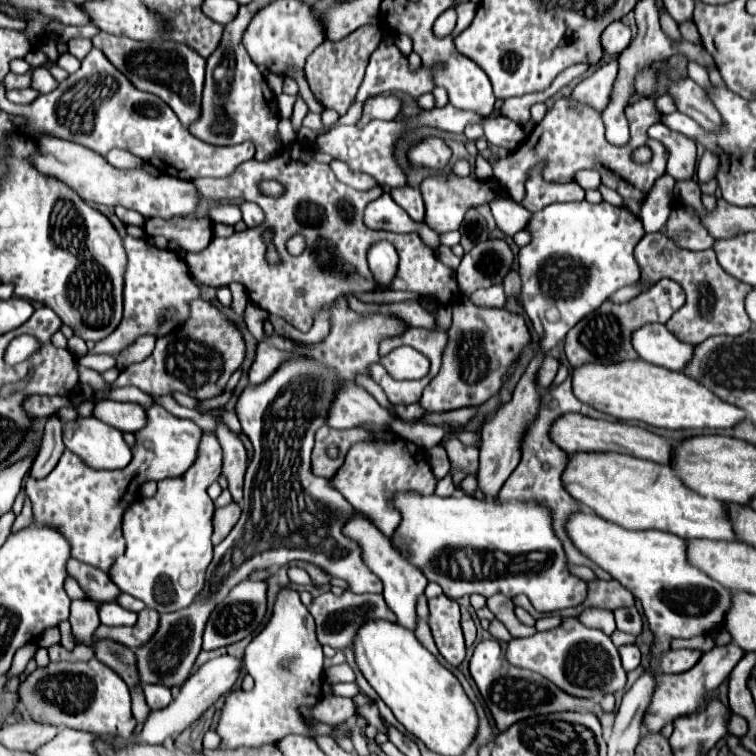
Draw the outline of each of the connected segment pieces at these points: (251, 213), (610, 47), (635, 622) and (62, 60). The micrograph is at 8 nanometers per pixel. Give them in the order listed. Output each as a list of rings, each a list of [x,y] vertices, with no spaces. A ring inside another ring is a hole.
[[[243,202],[243,204],[241,204],[241,212],[243,212],[243,222],[245,222],[249,228],[263,226],[265,214],[263,214],[263,210],[261,210],[257,204],[253,204],[253,202]]]
[[[625,22],[609,24],[609,28],[603,32],[601,44],[607,54],[621,54],[631,44],[631,28]]]
[[[631,606],[631,608],[617,608],[613,614],[615,614],[617,628],[621,632],[629,632],[633,636],[639,636],[639,632],[643,628],[643,622],[641,622],[641,616],[639,616],[635,606]]]
[[[69,52],[61,54],[61,56],[59,56],[59,60],[57,60],[57,66],[59,66],[59,68],[63,68],[63,70],[67,70],[69,74],[77,72],[77,70],[79,70],[79,64],[81,64],[81,62],[79,62],[75,56],[71,56]]]

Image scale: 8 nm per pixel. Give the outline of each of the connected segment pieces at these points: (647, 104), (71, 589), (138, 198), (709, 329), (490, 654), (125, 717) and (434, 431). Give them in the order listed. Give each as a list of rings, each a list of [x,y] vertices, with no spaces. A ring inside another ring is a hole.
[[[565,96],[553,104],[553,108],[545,114],[545,118],[533,128],[533,134],[529,134],[527,140],[515,152],[509,152],[507,158],[497,158],[493,162],[493,176],[499,180],[499,184],[509,192],[509,196],[515,202],[521,202],[525,196],[523,184],[525,184],[527,172],[539,160],[547,160],[543,178],[559,184],[575,180],[575,174],[579,170],[599,170],[603,184],[607,188],[613,188],[615,192],[619,192],[619,196],[623,198],[623,206],[631,214],[639,216],[641,206],[643,206],[647,194],[651,192],[655,180],[665,174],[667,152],[659,142],[653,142],[647,136],[647,128],[661,120],[661,114],[655,110],[651,98],[629,104],[625,114],[627,114],[627,122],[631,128],[631,142],[625,148],[615,148],[605,140],[605,124],[603,124],[601,112],[591,108],[589,104],[583,104],[583,102],[573,100],[571,96]],[[643,145],[647,145],[653,150],[651,160],[645,164],[633,162],[633,152]]]
[[[71,576],[65,580],[65,592],[67,592],[67,596],[71,598],[71,600],[85,600],[87,598],[87,594],[79,588],[79,584],[77,584],[77,580],[71,580]]]
[[[43,136],[43,140],[37,142],[39,150],[33,158],[35,168],[47,176],[57,176],[83,200],[93,202],[93,204],[103,204],[103,206],[123,206],[141,212],[145,218],[161,218],[161,220],[171,220],[171,218],[187,218],[195,214],[201,202],[201,194],[195,188],[193,182],[179,180],[173,176],[149,176],[143,170],[117,170],[113,168],[103,156],[97,152],[91,152],[89,148],[83,148],[81,144],[67,142],[67,140],[55,140],[49,136]]]
[[[663,232],[645,234],[641,242],[635,246],[635,258],[641,266],[641,278],[647,282],[657,282],[661,278],[671,278],[679,282],[687,294],[685,306],[675,312],[667,328],[683,342],[701,344],[711,336],[739,336],[751,330],[753,322],[745,312],[745,296],[751,292],[751,286],[729,276],[717,262],[713,250],[689,252],[677,248]]]
[[[495,638],[479,642],[470,660],[469,672],[485,704],[489,706],[499,730],[507,730],[511,724],[535,714],[551,714],[551,712],[567,712],[567,710],[591,712],[591,714],[597,712],[599,704],[595,700],[571,696],[559,690],[555,684],[551,684],[551,680],[539,676],[537,672],[531,672],[527,668],[515,668],[513,664],[509,664],[503,652],[495,652],[495,650],[501,650],[501,645]]]
[[[49,662],[47,666],[37,666],[25,682],[19,684],[19,702],[25,708],[27,716],[41,724],[53,724],[53,726],[67,726],[75,730],[85,730],[93,734],[105,734],[105,736],[131,736],[137,722],[131,714],[131,694],[127,684],[107,666],[91,666],[91,662]]]
[[[395,420],[393,426],[391,426],[395,432],[399,432],[401,438],[405,440],[411,440],[413,444],[429,450],[433,446],[437,446],[443,436],[445,436],[445,430],[439,428],[439,426],[429,426],[429,424],[405,424],[403,420]]]

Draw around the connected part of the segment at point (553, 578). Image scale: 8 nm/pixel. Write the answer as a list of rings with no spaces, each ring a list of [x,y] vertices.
[[[405,492],[395,496],[395,506],[401,510],[403,520],[393,534],[397,546],[411,552],[411,562],[419,566],[429,582],[437,582],[445,596],[461,598],[465,594],[481,594],[485,598],[493,594],[505,594],[515,598],[525,594],[539,612],[563,610],[577,606],[587,596],[587,582],[571,574],[569,562],[561,540],[553,530],[551,510],[541,502],[491,502],[477,500],[467,494],[455,494],[451,498],[441,498],[437,494],[421,496],[415,492]]]

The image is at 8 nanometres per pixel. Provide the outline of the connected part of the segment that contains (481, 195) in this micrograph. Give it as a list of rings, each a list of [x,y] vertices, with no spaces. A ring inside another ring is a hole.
[[[437,174],[431,178],[425,178],[421,184],[423,200],[425,200],[425,222],[431,230],[437,234],[445,234],[451,230],[459,230],[463,216],[469,208],[491,202],[499,194],[499,186],[493,180],[475,180],[475,178],[459,178],[455,174]]]

